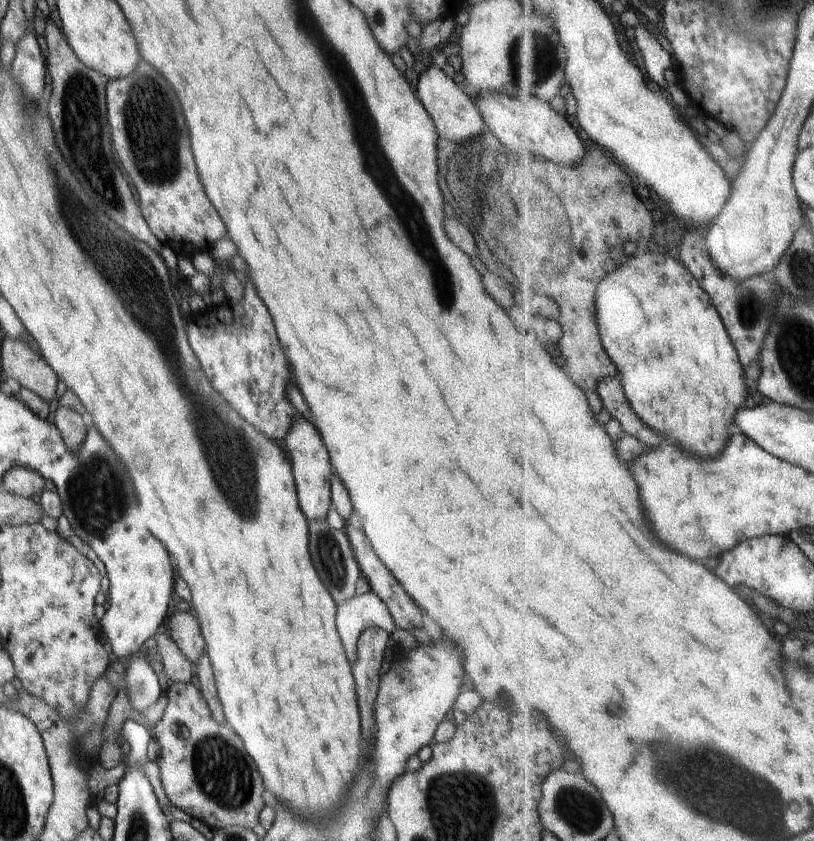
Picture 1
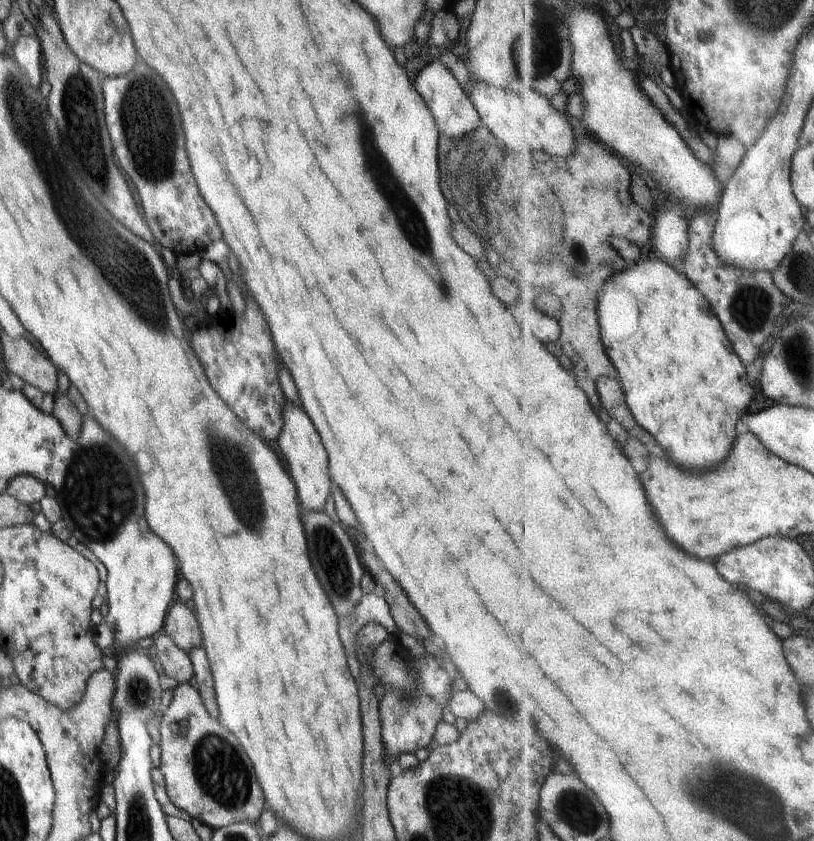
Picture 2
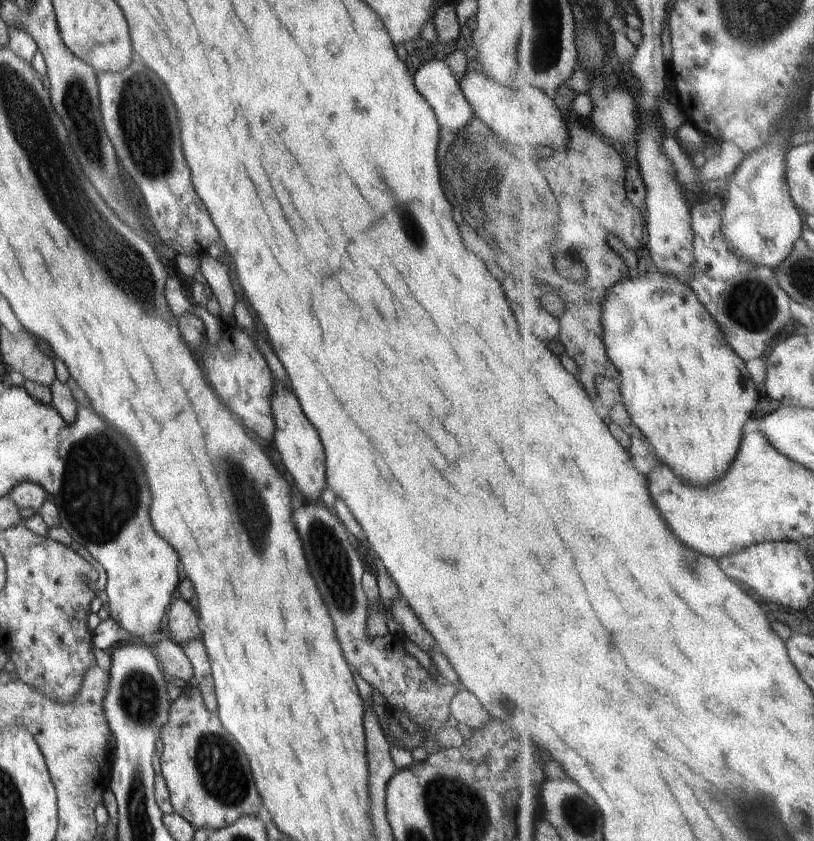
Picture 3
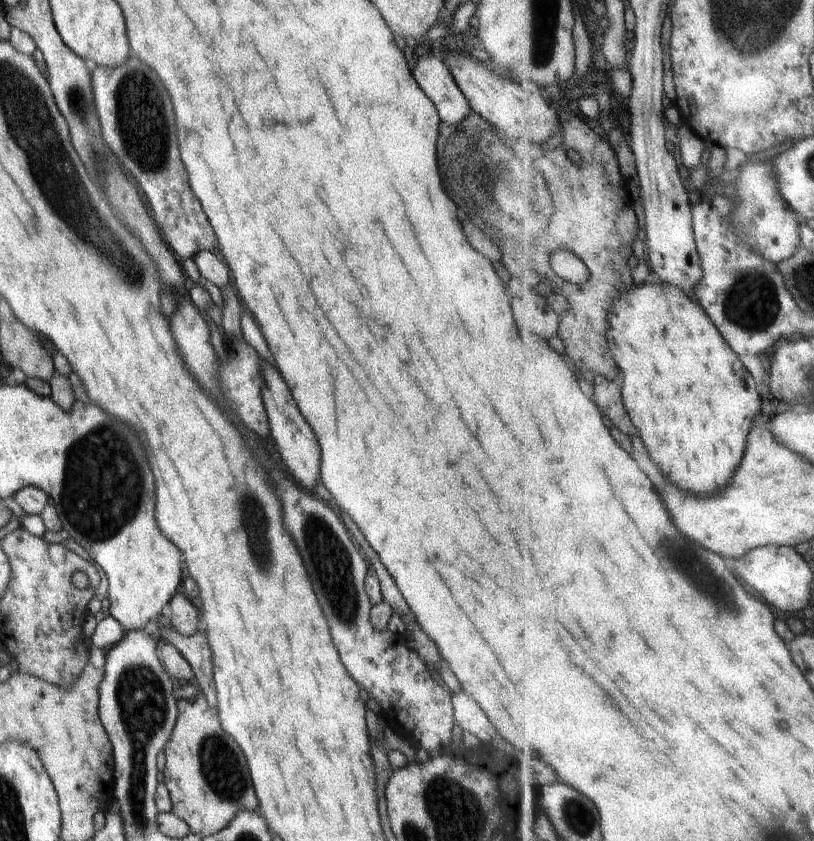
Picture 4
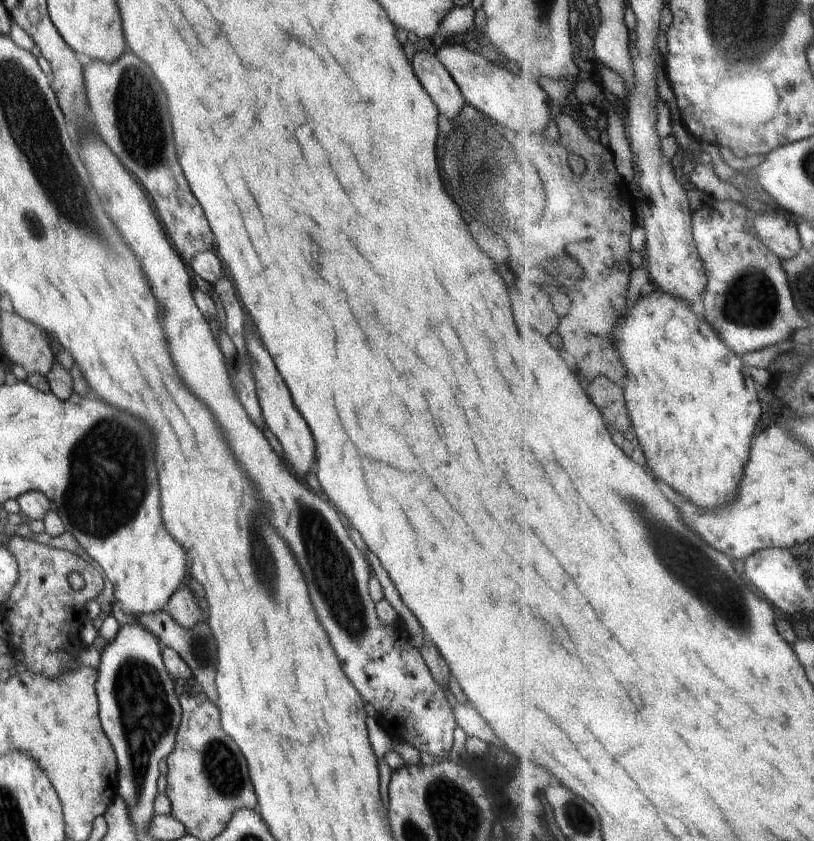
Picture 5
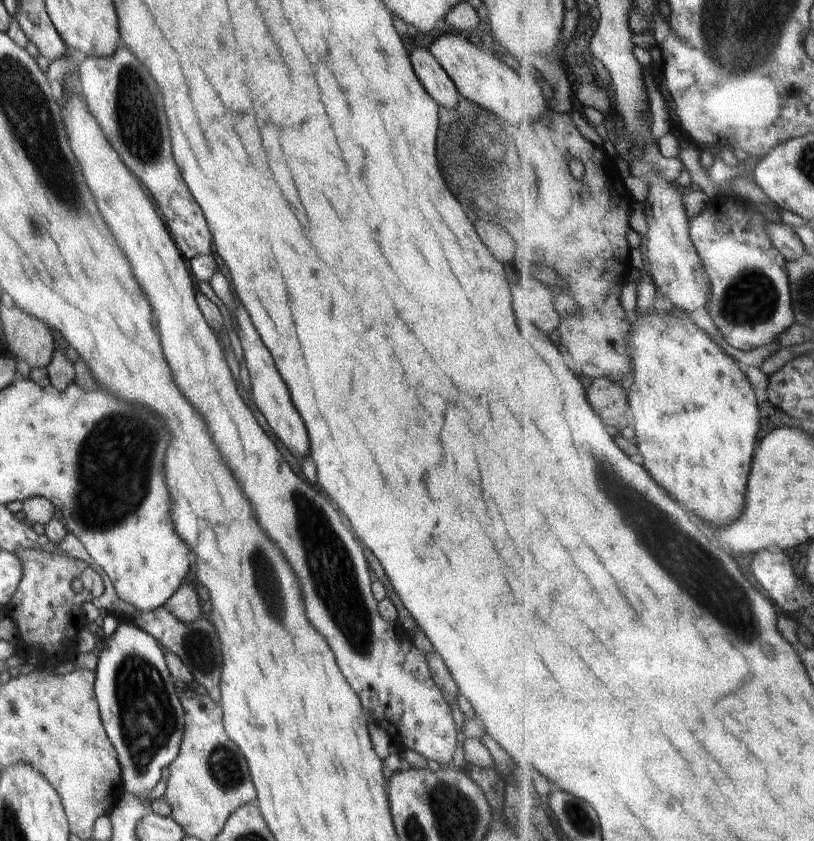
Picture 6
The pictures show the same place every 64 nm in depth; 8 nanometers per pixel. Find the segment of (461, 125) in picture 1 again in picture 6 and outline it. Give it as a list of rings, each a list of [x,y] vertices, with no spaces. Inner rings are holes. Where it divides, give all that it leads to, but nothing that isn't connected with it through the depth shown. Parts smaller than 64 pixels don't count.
[[[416,47],[410,52],[412,68],[426,88],[430,96],[439,104],[440,108],[453,109],[460,96],[453,80],[446,74],[434,55],[424,47]]]

